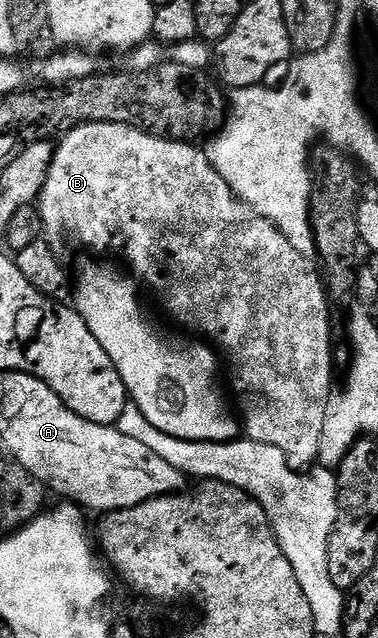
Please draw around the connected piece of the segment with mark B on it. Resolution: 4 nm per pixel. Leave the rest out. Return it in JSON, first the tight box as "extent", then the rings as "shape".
{"extent":[35,122,334,469],"shape":[[[87,122],[75,126],[56,141],[51,170],[47,170],[47,180],[43,182],[41,195],[35,204],[35,207],[41,211],[44,235],[53,242],[58,242],[57,240],[63,239],[64,236],[70,236],[75,243],[82,244],[89,252],[110,252],[113,256],[122,256],[129,263],[128,271],[157,295],[158,302],[165,307],[166,314],[175,323],[198,332],[201,335],[198,337],[204,338],[223,353],[224,363],[225,360],[229,363],[229,380],[233,383],[234,394],[237,395],[235,408],[239,413],[244,435],[260,444],[275,446],[283,453],[290,468],[308,469],[318,459],[317,451],[323,434],[323,422],[329,409],[329,401],[334,395],[333,332],[329,329],[329,320],[325,316],[317,316],[316,298],[305,296],[304,290],[301,289],[301,276],[293,272],[295,256],[285,235],[270,220],[263,218],[251,206],[247,206],[221,177],[219,170],[215,170],[208,155],[202,149],[200,152],[197,147],[198,145],[193,142],[153,136],[135,126],[127,126],[119,122]]]}

